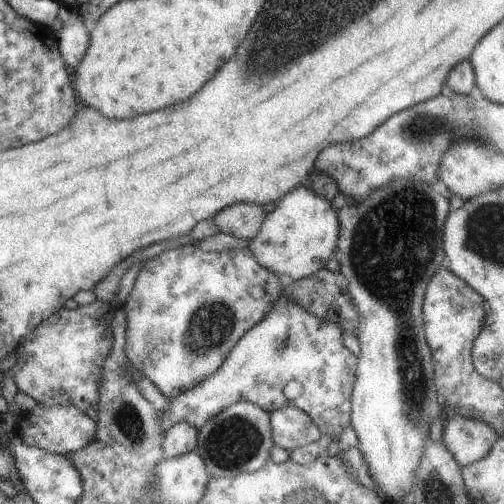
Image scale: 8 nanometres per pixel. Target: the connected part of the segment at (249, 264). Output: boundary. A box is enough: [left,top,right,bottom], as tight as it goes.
[119,245,285,399]

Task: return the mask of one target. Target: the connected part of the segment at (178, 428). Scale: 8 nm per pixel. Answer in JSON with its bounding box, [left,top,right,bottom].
[161,421,198,459]

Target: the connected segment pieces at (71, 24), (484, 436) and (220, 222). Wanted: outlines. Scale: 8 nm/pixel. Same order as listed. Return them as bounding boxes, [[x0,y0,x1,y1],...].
[[52,6,91,70],[442,415,499,466],[212,203,266,239]]

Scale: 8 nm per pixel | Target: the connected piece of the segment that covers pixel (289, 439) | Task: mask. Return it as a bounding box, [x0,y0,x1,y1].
[270,402,322,452]

